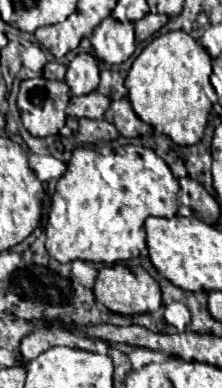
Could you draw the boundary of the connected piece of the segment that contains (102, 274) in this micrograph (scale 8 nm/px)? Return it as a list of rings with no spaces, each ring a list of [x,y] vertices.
[[[126,264],[104,266],[98,272],[98,278],[96,278],[96,284],[94,284],[94,296],[108,310],[112,310],[116,314],[124,314],[124,316],[134,316],[134,314],[144,314],[144,312],[156,312],[162,306],[160,286],[158,286],[158,282],[142,266],[134,266],[134,272]]]

